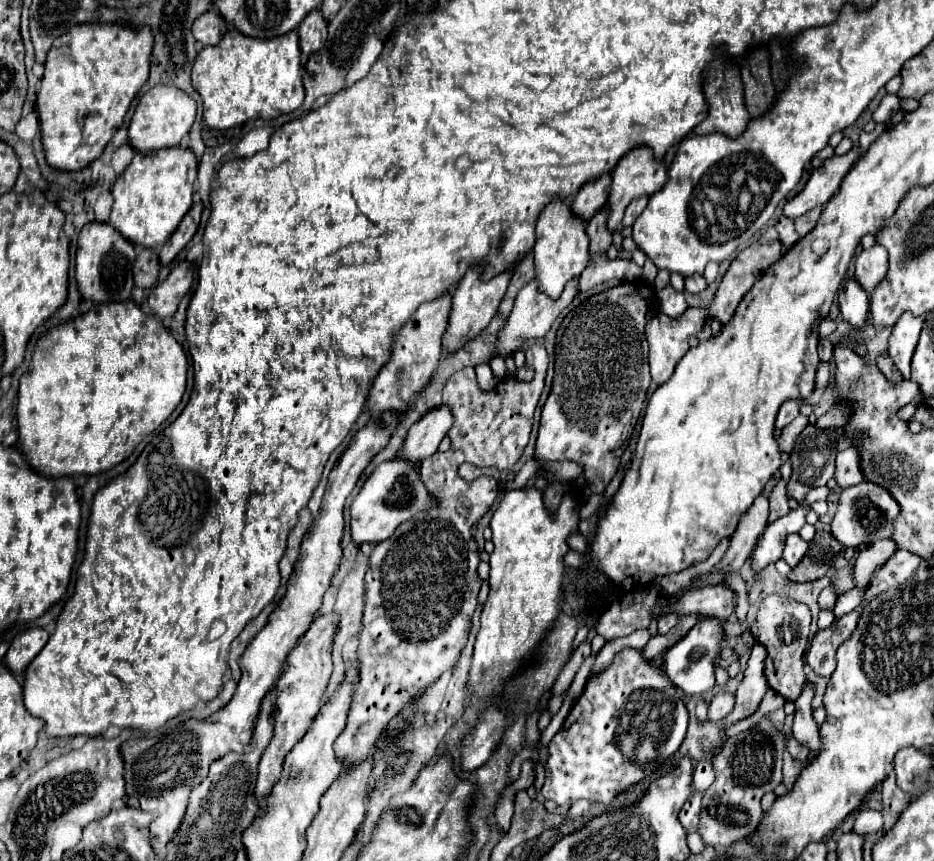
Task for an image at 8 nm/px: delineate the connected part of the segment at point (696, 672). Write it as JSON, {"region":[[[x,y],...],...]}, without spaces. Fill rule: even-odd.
{"region":[[[700,619],[688,635],[674,643],[662,657],[662,671],[668,675],[674,687],[682,689],[686,695],[702,695],[714,687],[714,663],[718,659],[718,649],[722,643],[722,623],[718,619]]]}

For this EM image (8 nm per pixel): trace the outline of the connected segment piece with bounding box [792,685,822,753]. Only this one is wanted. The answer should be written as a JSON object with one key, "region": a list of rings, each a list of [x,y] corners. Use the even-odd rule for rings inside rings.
{"region":[[[806,685],[802,695],[794,701],[796,715],[794,715],[792,735],[798,739],[798,743],[808,747],[812,753],[818,753],[822,749],[822,739],[820,739],[820,727],[812,717],[810,701],[812,701],[812,685]]]}

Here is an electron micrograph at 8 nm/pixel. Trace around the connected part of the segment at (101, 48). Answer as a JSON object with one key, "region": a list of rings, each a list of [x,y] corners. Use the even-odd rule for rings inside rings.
{"region":[[[76,25],[72,27],[64,37],[58,37],[56,43],[52,45],[52,49],[48,51],[48,57],[46,57],[46,71],[44,71],[44,77],[42,77],[42,83],[40,83],[40,91],[36,95],[36,113],[38,113],[38,121],[40,121],[40,131],[42,131],[42,149],[44,149],[44,157],[46,157],[46,163],[48,167],[56,169],[56,171],[68,171],[68,173],[74,173],[74,171],[82,171],[86,169],[92,161],[96,161],[104,147],[108,145],[108,141],[112,139],[114,131],[122,125],[124,121],[124,115],[132,103],[132,99],[136,97],[136,93],[140,91],[140,87],[146,83],[148,79],[148,61],[150,61],[150,53],[152,53],[152,33],[144,27],[142,31],[134,31],[130,27],[120,27],[120,25]]]}

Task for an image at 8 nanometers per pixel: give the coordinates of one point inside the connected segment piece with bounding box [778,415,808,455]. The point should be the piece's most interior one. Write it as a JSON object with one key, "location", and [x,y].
{"location":[788,436]}

